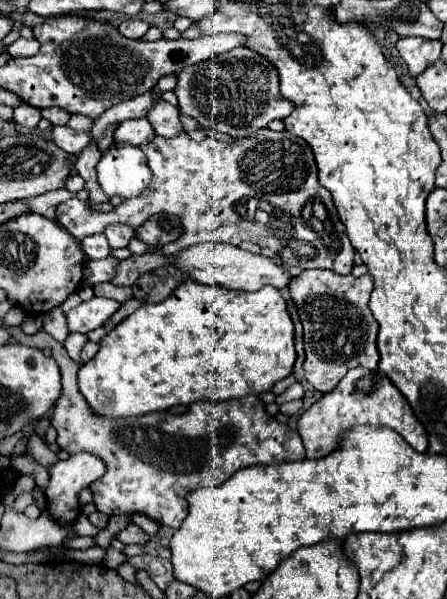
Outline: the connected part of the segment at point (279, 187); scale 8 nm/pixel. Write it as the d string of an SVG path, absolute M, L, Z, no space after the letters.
M182 132L174 140L156 136L146 146L140 146L140 150L148 158L152 180L138 198L130 198L106 214L90 212L87 202L72 198L60 204L56 212L58 222L78 240L104 232L104 226L112 222L130 224L136 230L146 218L158 212L176 214L182 220L184 234L178 240L154 254L122 260L110 280L112 284L132 286L144 272L164 266L168 262L166 256L204 242L238 246L248 240L274 252L286 250L284 266L298 266L302 270L322 268L342 276L352 272L356 252L340 218L330 216L330 210L324 206L324 190L316 176L316 162L310 146L302 138L290 132L276 132L274 138L262 136L260 142L252 138L240 142L220 142L214 138L194 142Z

